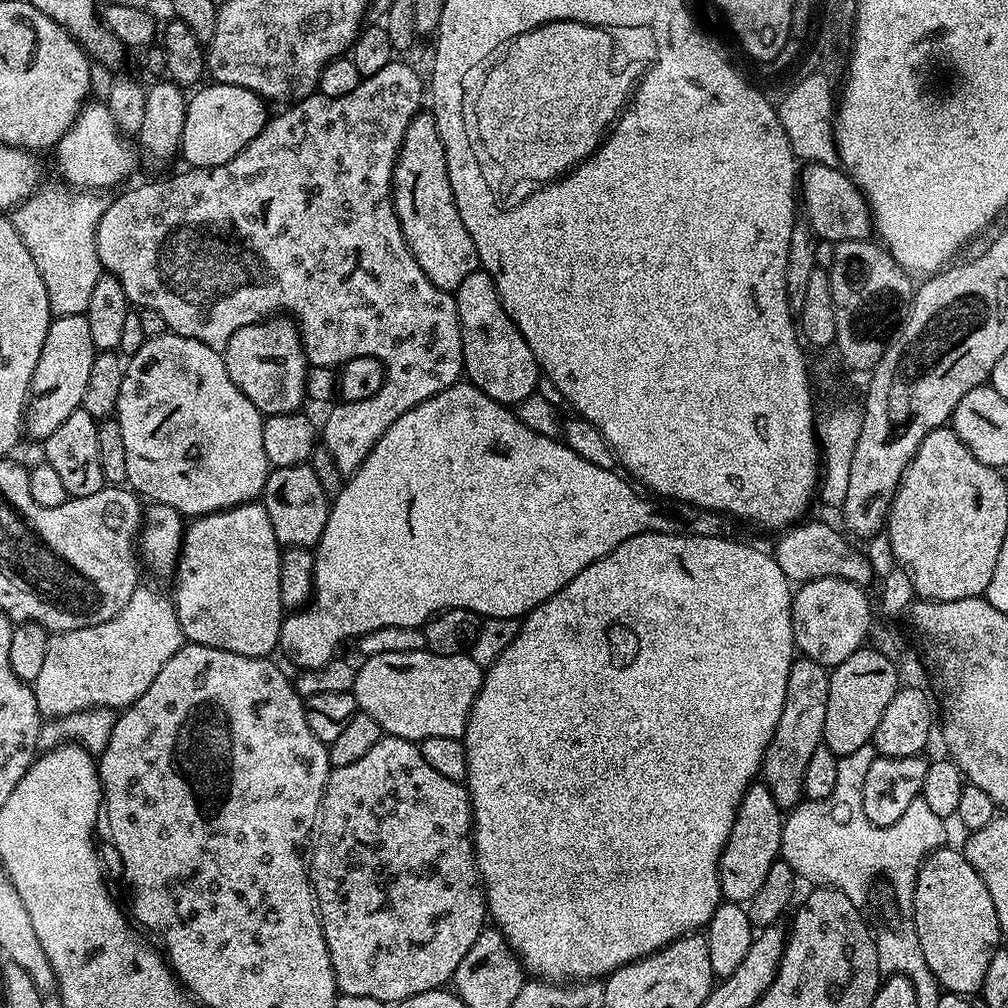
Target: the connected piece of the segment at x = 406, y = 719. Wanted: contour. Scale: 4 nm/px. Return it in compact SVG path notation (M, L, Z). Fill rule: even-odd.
M430 651L422 652L407 652L406 654L376 654L369 656L363 661L364 665L359 665L356 668L356 681L352 683L352 692L356 695L356 703L359 711L365 712L370 718L374 718L374 722L378 722L378 726L387 735L397 736L403 740L411 740L419 742L426 738L454 738L455 740L461 739L468 725L468 715L472 712L472 707L476 701L476 696L480 692L480 687L484 681L485 669L479 668L473 662L471 655L465 654L463 656L443 656L442 654L434 654Z

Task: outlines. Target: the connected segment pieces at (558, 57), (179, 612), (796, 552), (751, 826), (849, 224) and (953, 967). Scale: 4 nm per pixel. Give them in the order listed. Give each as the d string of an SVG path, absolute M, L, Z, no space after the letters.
M559 22L540 24L534 30L512 39L514 52L518 52L518 54L516 54L516 58L510 56L512 62L508 68L488 68L488 74L492 74L492 84L488 84L488 112L486 110L480 112L480 130L482 130L482 138L488 146L488 184L496 184L496 188L500 188L500 184L517 184L517 181L521 180L527 182L556 175L556 172L567 167L568 164L572 164L574 160L579 160L583 164L603 144L606 133L616 123L612 114L616 112L616 108L620 106L625 95L624 80L612 80L612 72L608 72L608 36L616 36L616 32L608 32L608 28L587 29L575 24L567 28L566 25L559 24Z
M263 503L240 504L236 508L226 508L222 512L193 519L184 533L174 573L176 617L184 631L185 641L230 650L230 654L271 657L280 643L282 605L278 570L281 551L282 545L274 538Z
M805 519L791 528L783 529L776 540L774 555L778 566L782 566L782 574L793 585L809 584L811 580L837 576L861 586L868 586L872 580L872 564L856 548L851 548L844 541L843 531L835 532L828 524L820 520Z
M754 782L742 798L734 818L734 826L730 830L730 838L720 855L720 894L725 901L744 906L750 898L754 898L754 894L758 894L762 881L766 879L766 874L770 871L770 866L780 856L780 839L783 829L784 816L778 802L774 802L774 794L770 794L770 790L763 782Z
M804 164L802 170L804 173L799 173L798 176L798 192L802 200L804 196L804 212L808 215L806 223L811 228L813 237L839 242L841 240L866 240L873 235L872 210L868 206L868 201L864 199L863 192L850 179L847 171L839 167L831 168L825 164Z
M945 846L924 860L912 895L910 919L916 928L926 966L944 992L971 997L979 993L990 958L1001 947L997 911L986 883L959 847Z

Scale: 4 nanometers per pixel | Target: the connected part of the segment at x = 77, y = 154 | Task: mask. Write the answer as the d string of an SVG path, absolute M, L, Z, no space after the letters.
M85 103L84 109L80 111L80 116L70 126L70 130L64 135L54 149L56 155L56 164L60 167L60 172L69 180L67 183L76 190L108 190L104 188L112 188L115 184L120 184L132 171L136 168L136 156L138 160L138 152L135 147L124 142L125 137L116 129L114 118L110 118L110 110L107 103L92 104Z

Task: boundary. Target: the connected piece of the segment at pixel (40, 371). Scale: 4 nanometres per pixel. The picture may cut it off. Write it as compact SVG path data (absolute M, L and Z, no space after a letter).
M87 315L82 316L58 316L48 327L46 342L42 342L42 354L38 358L38 366L34 366L34 378L32 379L32 390L28 394L28 407L24 409L23 431L28 432L36 439L43 442L74 414L74 410L81 407L83 396L86 394L86 384L90 382L90 366L94 366L94 358L98 349L90 338L90 322Z

